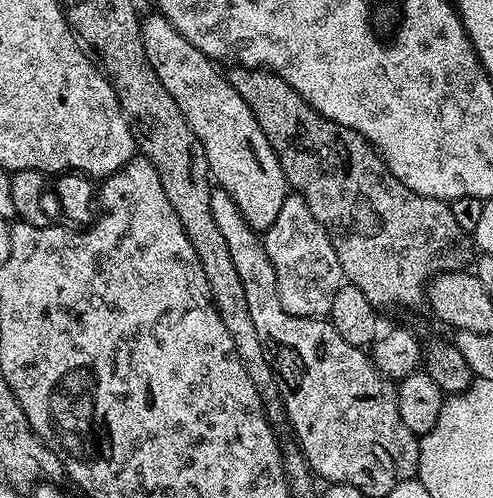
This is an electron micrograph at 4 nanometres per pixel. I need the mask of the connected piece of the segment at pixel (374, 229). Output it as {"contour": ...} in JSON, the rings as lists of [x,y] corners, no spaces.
{"contour":[[[234,66],[228,72],[228,79],[236,94],[248,102],[256,122],[260,122],[260,130],[264,130],[284,170],[287,185],[302,195],[304,202],[308,202],[308,210],[316,214],[316,222],[324,226],[336,250],[336,258],[340,258],[343,277],[364,290],[374,308],[385,310],[397,304],[402,308],[414,308],[418,303],[423,303],[427,284],[439,272],[457,272],[471,263],[471,237],[460,230],[449,203],[408,190],[404,182],[386,171],[386,163],[379,156],[378,149],[373,148],[359,132],[324,118],[324,114],[300,98],[300,94],[296,94],[296,90],[292,90],[284,78],[263,67]]]}

